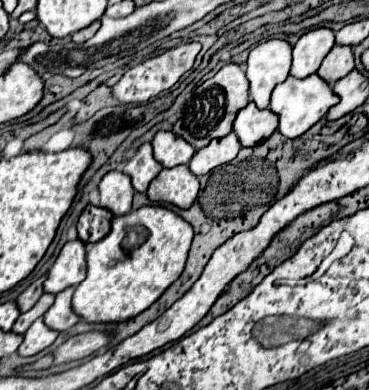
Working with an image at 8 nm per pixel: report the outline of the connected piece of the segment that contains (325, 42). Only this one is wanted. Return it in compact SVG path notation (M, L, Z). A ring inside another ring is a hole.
M317 26L307 30L297 44L293 46L293 66L291 74L297 78L305 78L319 70L321 60L335 44L335 32L327 26Z

